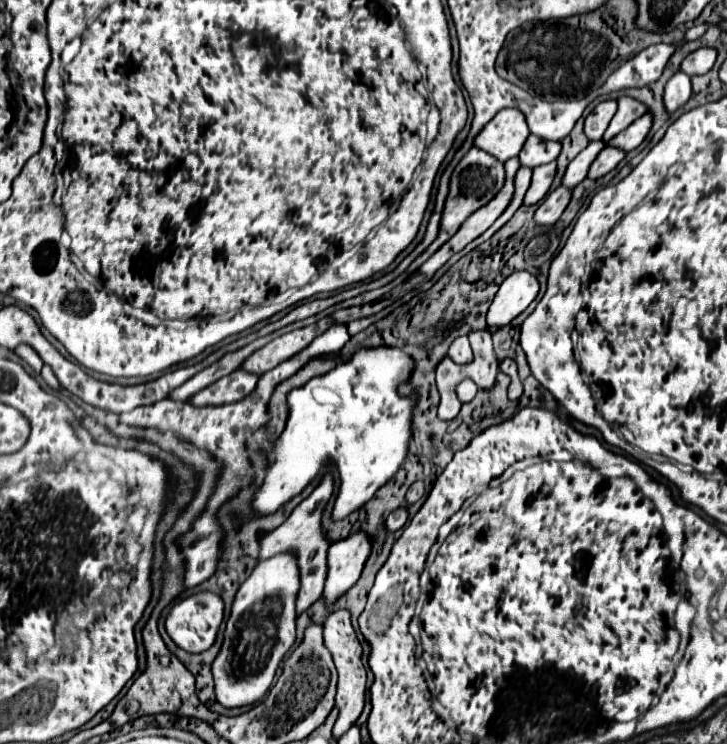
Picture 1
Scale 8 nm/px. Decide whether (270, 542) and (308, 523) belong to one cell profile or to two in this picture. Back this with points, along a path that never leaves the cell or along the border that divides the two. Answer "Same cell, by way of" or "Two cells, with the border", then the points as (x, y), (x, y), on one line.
Same cell, by way of (289, 535)

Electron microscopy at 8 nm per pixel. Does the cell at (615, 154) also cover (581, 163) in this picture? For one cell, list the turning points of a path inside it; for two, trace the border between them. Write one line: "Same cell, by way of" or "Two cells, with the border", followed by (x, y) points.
Two cells, with the border (587, 178), (588, 170), (591, 166), (591, 163), (593, 163), (593, 161), (597, 158), (597, 155), (599, 155), (599, 153), (606, 146)

